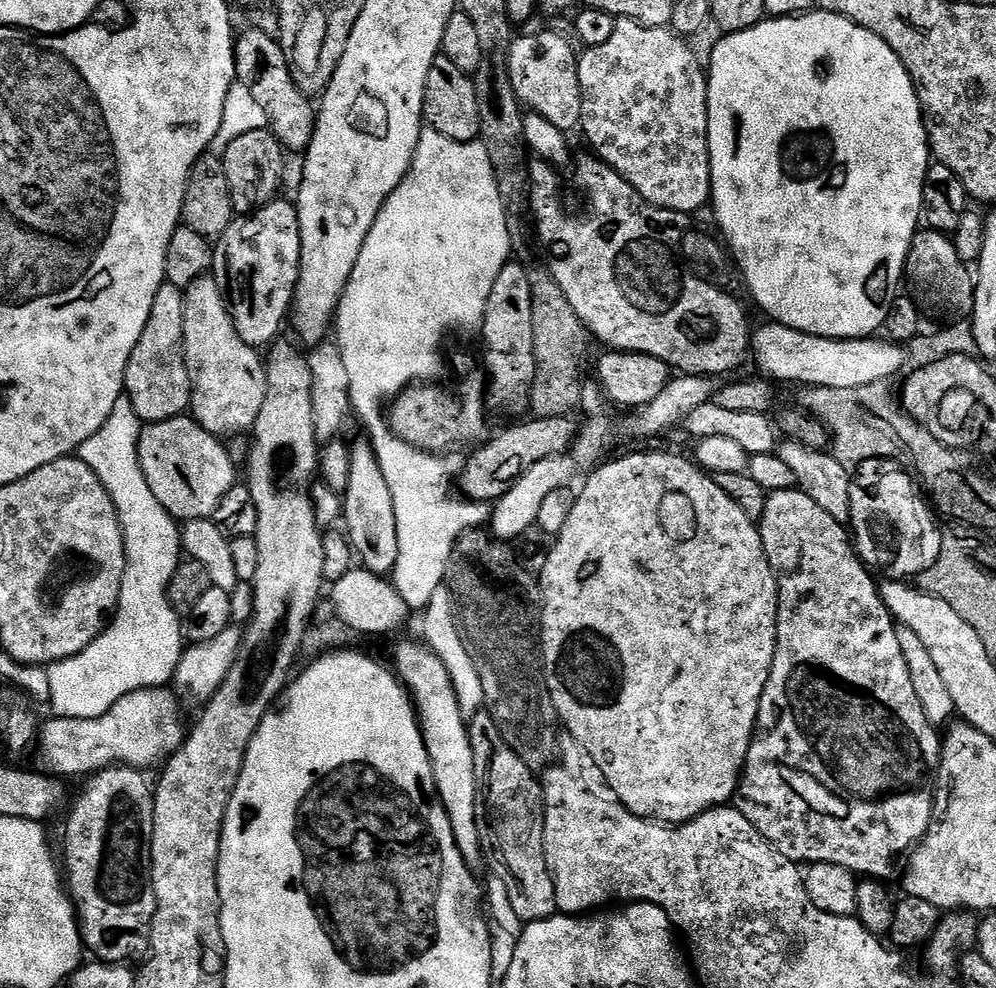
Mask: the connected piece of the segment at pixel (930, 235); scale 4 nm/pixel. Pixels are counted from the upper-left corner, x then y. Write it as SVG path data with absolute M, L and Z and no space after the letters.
M917 231L908 251L906 280L907 283L912 283L911 291L917 301L925 300L944 312L953 312L953 317L956 318L964 318L971 313L974 276L969 265L963 264L958 258L958 250L945 233Z

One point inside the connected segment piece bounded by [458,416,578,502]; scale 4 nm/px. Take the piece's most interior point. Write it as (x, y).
(499, 461)

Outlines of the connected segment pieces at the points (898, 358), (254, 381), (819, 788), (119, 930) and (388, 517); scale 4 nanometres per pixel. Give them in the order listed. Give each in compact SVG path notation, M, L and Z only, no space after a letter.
M764 322L750 336L750 356L769 381L785 380L795 386L809 388L837 388L846 390L854 386L870 386L874 382L888 382L896 370L906 362L906 352L899 344L887 338L862 340L835 340L806 334L785 324Z
M202 276L184 289L184 305L184 357L192 383L191 415L213 436L228 438L233 434L247 433L255 425L258 410L262 410L262 402L268 393L265 361L257 349L246 346L246 342L238 338L224 301L224 291L218 286L215 276Z
M795 487L768 493L766 510L762 510L758 527L764 553L770 562L772 573L776 575L778 586L776 649L770 678L764 687L758 710L756 730L752 733L744 771L741 772L740 783L736 786L734 806L743 814L746 822L750 822L754 830L758 830L758 834L762 834L762 838L766 838L766 842L770 842L770 846L778 850L778 854L793 860L797 866L833 864L860 878L887 881L896 859L915 848L928 832L932 809L936 806L936 777L940 767L941 737L937 729L929 724L926 710L922 710L922 702L918 702L918 694L914 694L914 682L910 682L910 666L906 666L906 658L902 658L902 646L898 646L898 625L880 597L877 581L872 581L873 573L856 555L849 529L822 510L813 498Z
M127 766L103 768L87 777L88 789L76 800L68 825L64 828L64 856L68 859L66 888L78 913L82 943L97 961L106 964L124 964L139 948L145 947L156 899L152 889L152 819L154 795L150 784L144 781L143 771Z
M360 438L357 444L351 445L350 486L342 494L342 524L348 527L347 539L358 557L359 563L387 577L398 562L398 530L394 522L394 502L390 498L390 486L382 478L382 470L371 444Z

